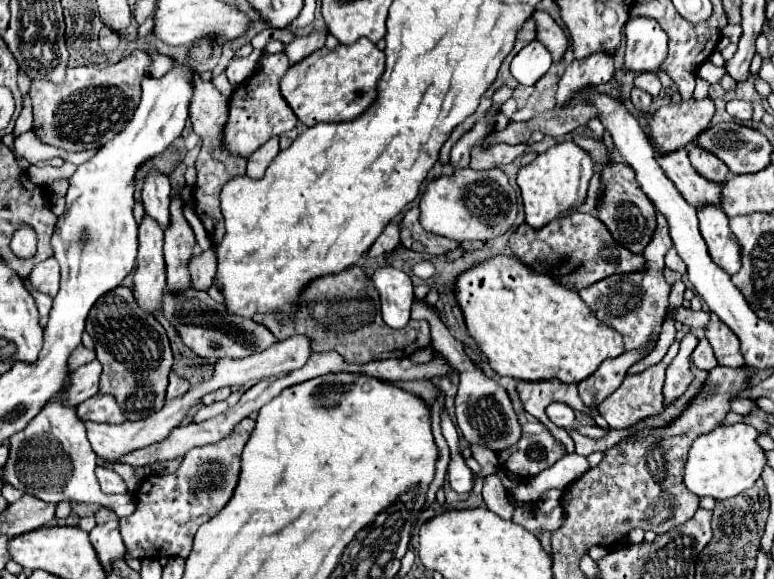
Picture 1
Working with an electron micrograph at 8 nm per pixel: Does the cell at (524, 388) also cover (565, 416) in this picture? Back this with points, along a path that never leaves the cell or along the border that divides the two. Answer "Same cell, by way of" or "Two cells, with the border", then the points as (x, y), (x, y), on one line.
Two cells, with the border (563, 429), (558, 428), (549, 419), (546, 412), (547, 407), (556, 402), (563, 402), (575, 410)

